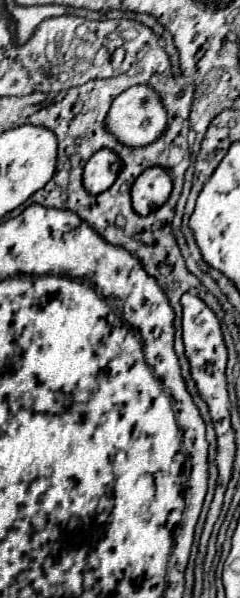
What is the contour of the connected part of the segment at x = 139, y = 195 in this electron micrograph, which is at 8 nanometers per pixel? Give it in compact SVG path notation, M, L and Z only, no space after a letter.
M147 168L133 184L131 188L131 200L133 208L141 214L147 216L151 210L159 208L165 204L165 200L171 194L171 178L163 168Z

